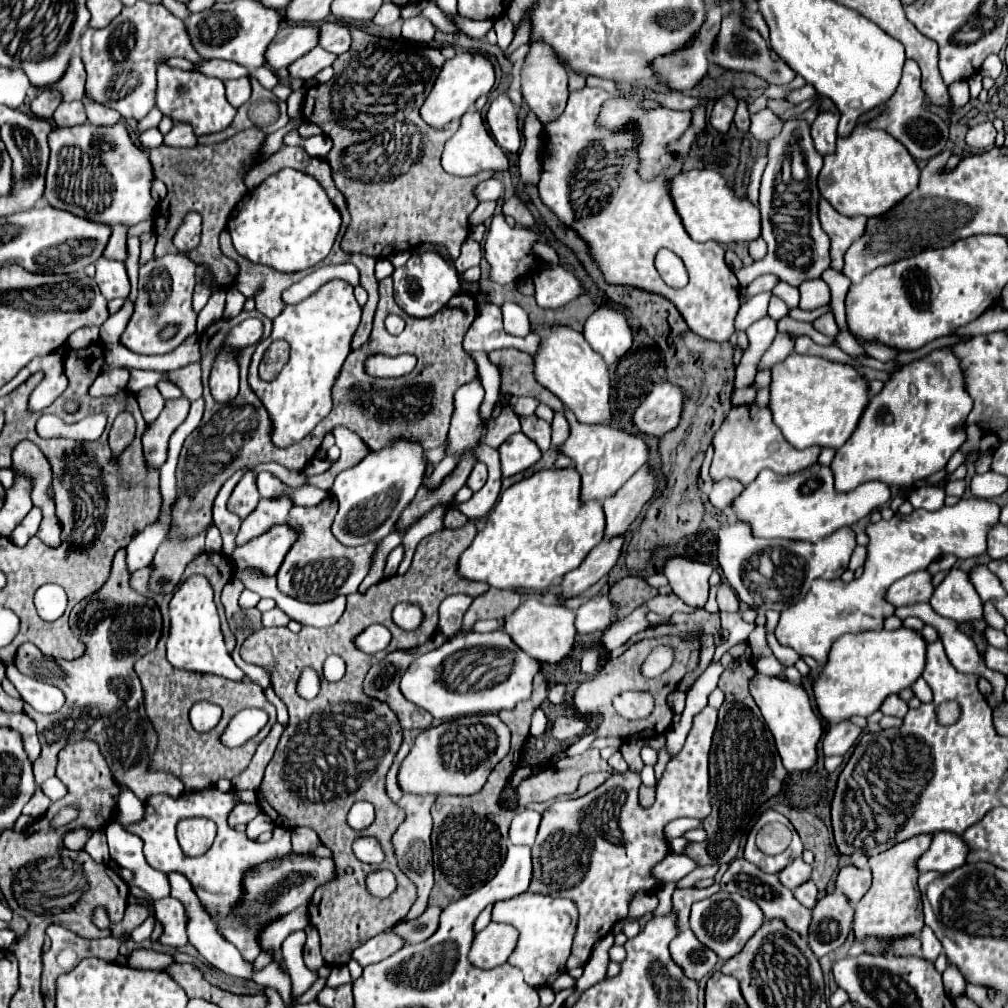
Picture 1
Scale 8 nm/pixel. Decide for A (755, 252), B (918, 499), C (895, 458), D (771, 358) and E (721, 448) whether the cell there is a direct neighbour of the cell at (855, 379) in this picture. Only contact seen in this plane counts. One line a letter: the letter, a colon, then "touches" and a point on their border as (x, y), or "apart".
A: apart
B: apart
C: touches (856, 425)
D: touches (781, 360)
E: touches (784, 437)

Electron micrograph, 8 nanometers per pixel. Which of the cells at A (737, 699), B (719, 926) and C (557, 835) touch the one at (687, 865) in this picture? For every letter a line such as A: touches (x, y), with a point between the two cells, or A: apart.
A: touches (691, 857)
B: apart
C: touches (653, 866)

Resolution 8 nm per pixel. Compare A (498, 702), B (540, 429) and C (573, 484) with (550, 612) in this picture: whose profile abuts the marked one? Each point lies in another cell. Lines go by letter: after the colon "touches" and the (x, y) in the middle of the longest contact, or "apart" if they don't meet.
A: touches (517, 646)
B: apart
C: touches (535, 592)

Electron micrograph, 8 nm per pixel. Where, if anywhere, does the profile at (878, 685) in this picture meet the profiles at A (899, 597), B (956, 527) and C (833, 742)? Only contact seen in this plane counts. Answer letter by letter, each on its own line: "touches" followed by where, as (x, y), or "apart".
A: apart
B: touches (845, 634)
C: touches (840, 721)

